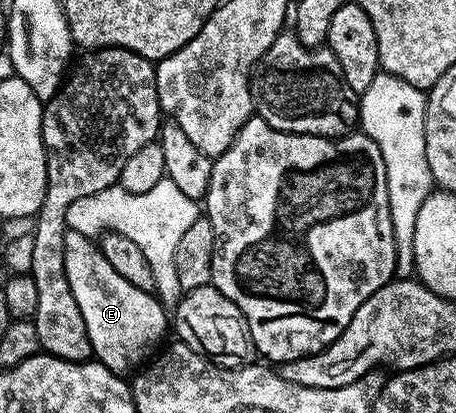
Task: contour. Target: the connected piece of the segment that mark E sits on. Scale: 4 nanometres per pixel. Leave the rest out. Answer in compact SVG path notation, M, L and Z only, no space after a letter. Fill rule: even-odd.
M66 229L63 234L65 276L69 288L76 297L77 306L84 317L86 331L89 332L90 344L94 357L103 366L118 374L140 367L151 355L153 348L160 342L166 330L169 330L169 316L166 307L152 293L133 286L129 280L118 275L109 265L98 245L86 234Z

